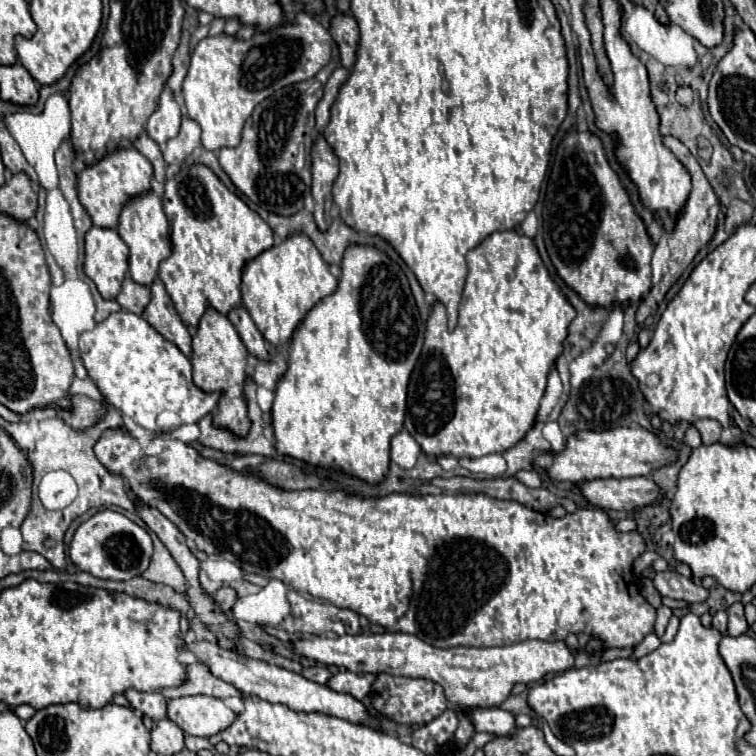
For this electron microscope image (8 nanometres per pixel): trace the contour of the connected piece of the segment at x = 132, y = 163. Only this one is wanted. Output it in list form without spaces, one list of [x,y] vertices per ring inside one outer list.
[[[123,147],[123,149],[117,149],[113,155],[103,157],[97,165],[85,167],[77,181],[77,191],[83,207],[93,219],[93,225],[105,227],[105,229],[117,229],[123,207],[131,199],[147,195],[151,191],[151,179],[153,179],[151,161],[143,157],[137,149]]]

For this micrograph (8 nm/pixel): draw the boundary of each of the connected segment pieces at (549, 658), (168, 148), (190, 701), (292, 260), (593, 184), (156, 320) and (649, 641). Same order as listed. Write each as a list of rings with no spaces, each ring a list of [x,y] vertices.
[[[377,633],[377,635],[315,635],[311,639],[295,639],[293,653],[299,657],[307,657],[311,661],[319,661],[321,665],[345,667],[349,671],[363,673],[389,673],[389,675],[405,675],[405,677],[423,677],[435,681],[443,687],[449,703],[455,707],[459,715],[459,731],[455,731],[455,739],[459,739],[459,749],[467,745],[473,737],[475,729],[467,719],[465,711],[473,707],[491,707],[501,705],[509,695],[515,683],[535,683],[541,681],[549,673],[561,673],[573,667],[573,653],[567,649],[563,641],[547,643],[547,641],[527,641],[507,647],[453,647],[453,649],[437,649],[429,643],[423,643],[419,637],[409,633]]]
[[[183,115],[181,131],[175,139],[169,139],[163,145],[163,157],[167,165],[185,165],[191,159],[191,153],[201,145],[201,129],[193,119]]]
[[[195,695],[195,697],[179,697],[167,703],[167,717],[177,723],[187,735],[205,737],[223,731],[235,713],[223,705],[221,699]]]
[[[293,235],[281,245],[263,251],[259,257],[247,263],[243,271],[243,305],[265,341],[273,347],[289,345],[295,327],[305,319],[307,311],[321,299],[331,295],[337,287],[337,279],[331,275],[321,253],[315,249],[309,237]]]
[[[577,129],[559,143],[549,173],[543,239],[557,275],[589,307],[631,307],[651,289],[653,243],[635,215],[629,195],[605,159],[603,145]]]
[[[155,279],[155,283],[151,285],[151,303],[143,313],[143,319],[147,319],[147,323],[161,333],[167,341],[171,341],[187,359],[191,359],[191,333],[185,327],[185,323],[181,321],[181,317],[177,315],[163,283],[159,279]]]
[[[649,633],[637,647],[635,647],[635,651],[633,651],[633,655],[631,655],[631,659],[641,659],[643,655],[647,655],[647,653],[651,653],[651,651],[655,651],[657,647],[661,645],[661,641],[659,641],[659,637],[655,635],[655,633]]]

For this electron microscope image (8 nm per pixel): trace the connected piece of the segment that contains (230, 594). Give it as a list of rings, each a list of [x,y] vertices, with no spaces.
[[[221,587],[211,597],[213,597],[213,601],[215,601],[219,611],[231,611],[231,607],[235,603],[235,591],[231,587]]]

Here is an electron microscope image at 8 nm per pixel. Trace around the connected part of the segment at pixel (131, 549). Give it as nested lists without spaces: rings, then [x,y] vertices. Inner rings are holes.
[[[109,509],[99,511],[97,515],[81,523],[69,545],[69,557],[79,571],[91,573],[99,579],[113,579],[113,581],[127,581],[143,575],[143,571],[149,567],[151,551],[153,543],[149,533],[131,519],[127,519],[125,515]]]

